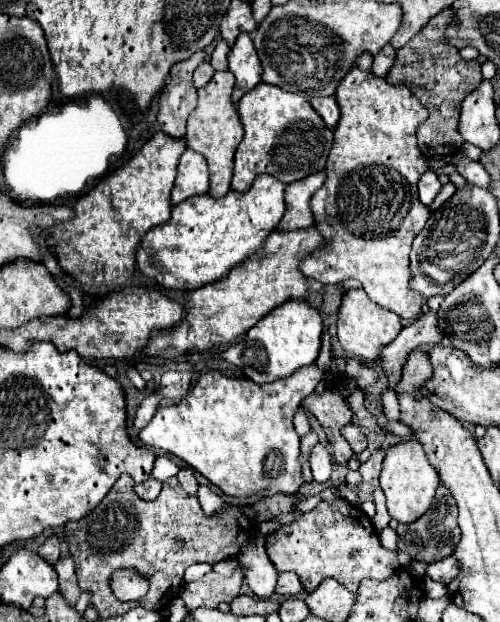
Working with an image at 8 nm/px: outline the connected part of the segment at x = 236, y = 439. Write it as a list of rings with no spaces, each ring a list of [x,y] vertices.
[[[316,365],[302,367],[298,375],[266,385],[208,371],[184,399],[174,405],[158,407],[152,421],[138,437],[146,447],[160,447],[186,461],[226,495],[292,495],[304,483],[298,463],[300,437],[292,419],[300,409],[300,401],[316,389],[320,379],[322,369]]]

